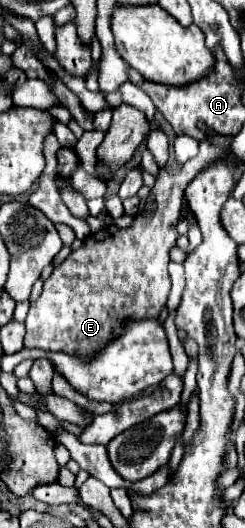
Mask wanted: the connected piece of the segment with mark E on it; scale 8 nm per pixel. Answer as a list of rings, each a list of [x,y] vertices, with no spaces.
[[[201,143],[197,157],[187,161],[177,175],[169,175],[161,169],[147,201],[141,201],[139,217],[133,217],[131,227],[117,229],[115,225],[109,225],[91,233],[77,251],[71,251],[43,283],[41,297],[29,307],[25,319],[27,349],[93,357],[121,333],[125,321],[159,317],[171,289],[167,265],[171,261],[169,251],[179,237],[177,223],[181,219],[183,189],[187,181],[209,165],[209,161],[215,161],[215,157],[219,157],[219,149]]]

